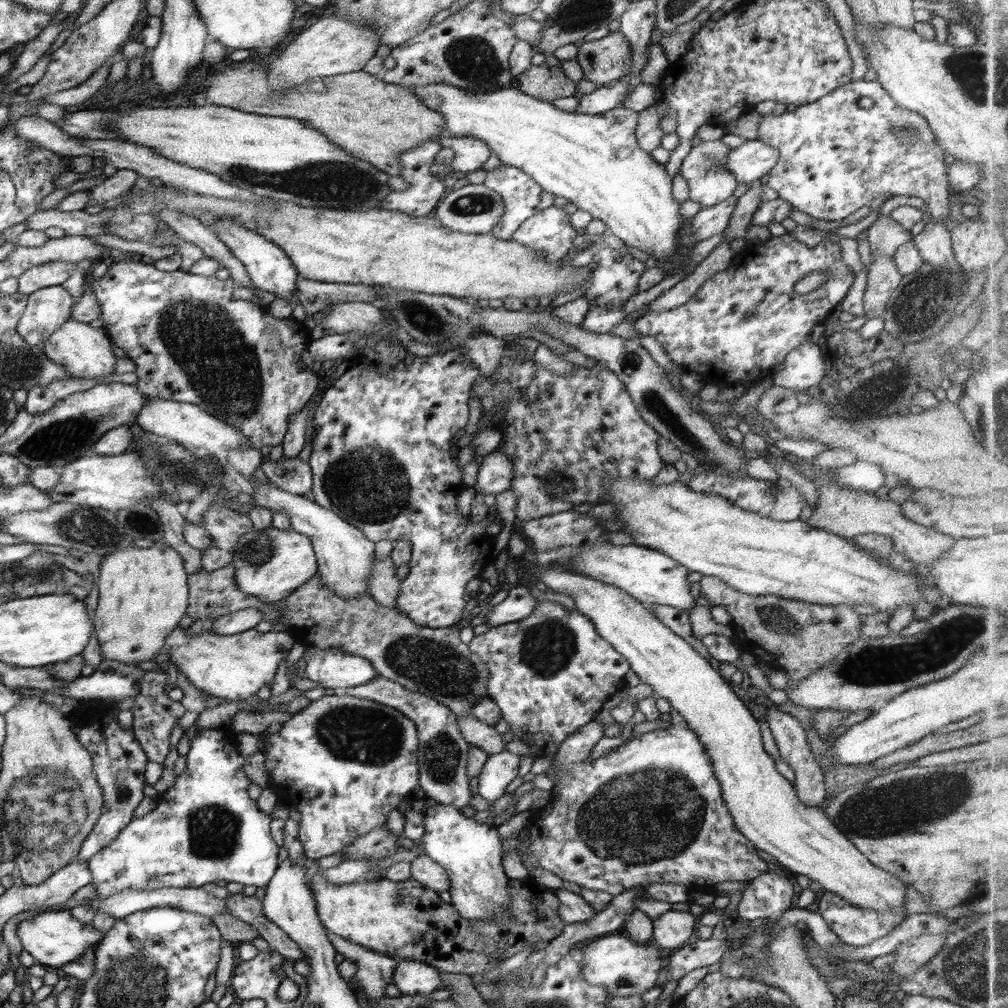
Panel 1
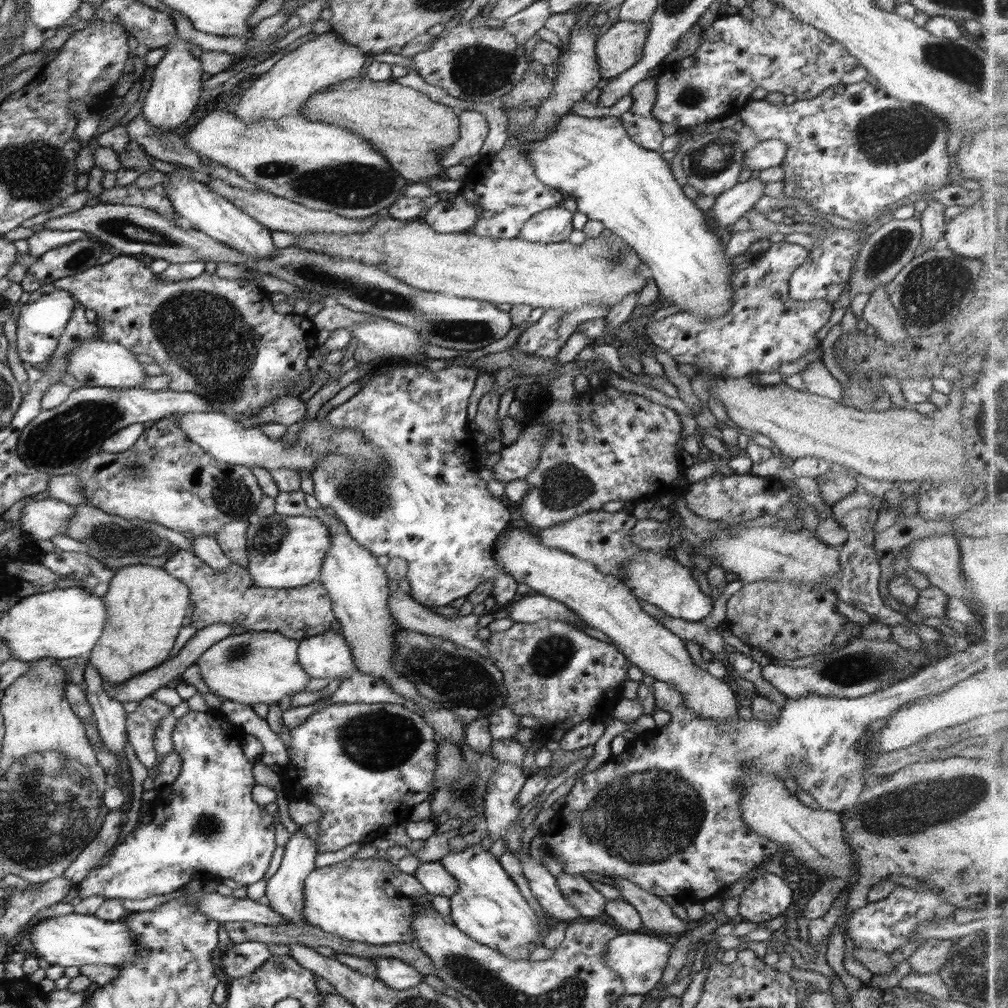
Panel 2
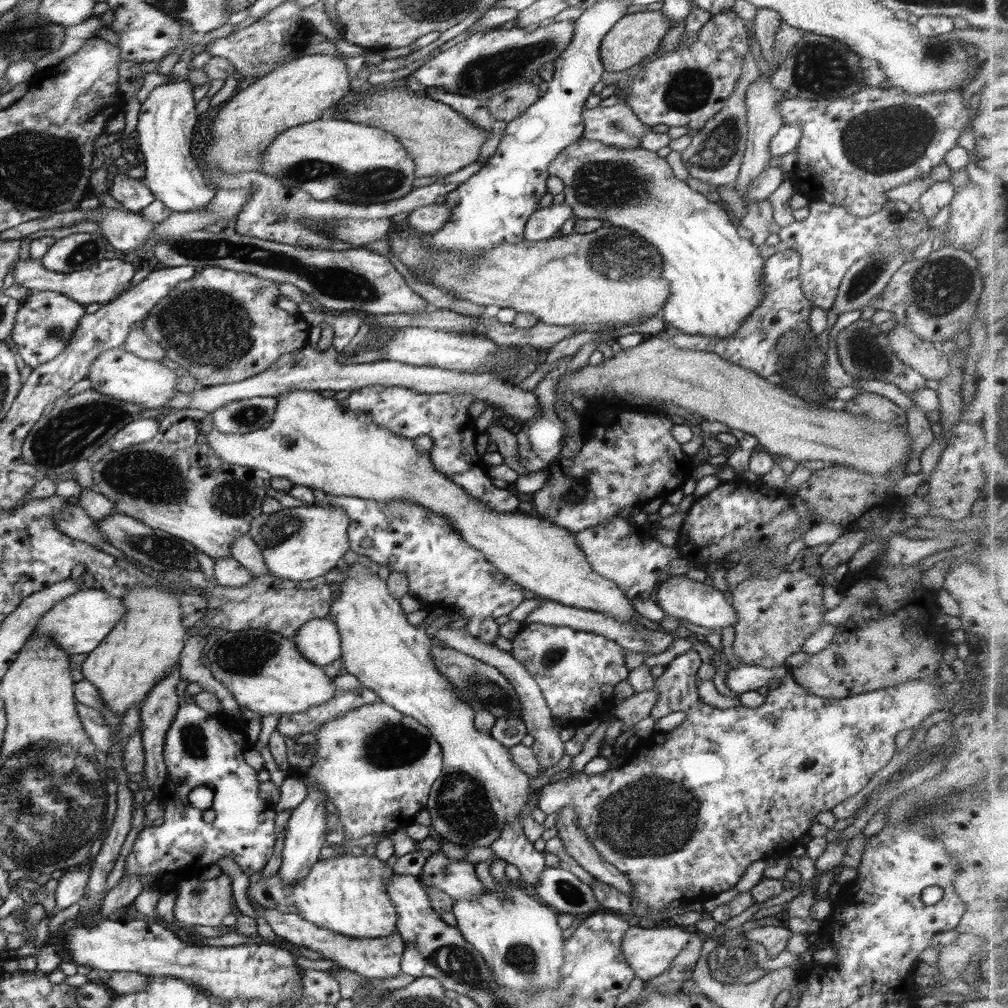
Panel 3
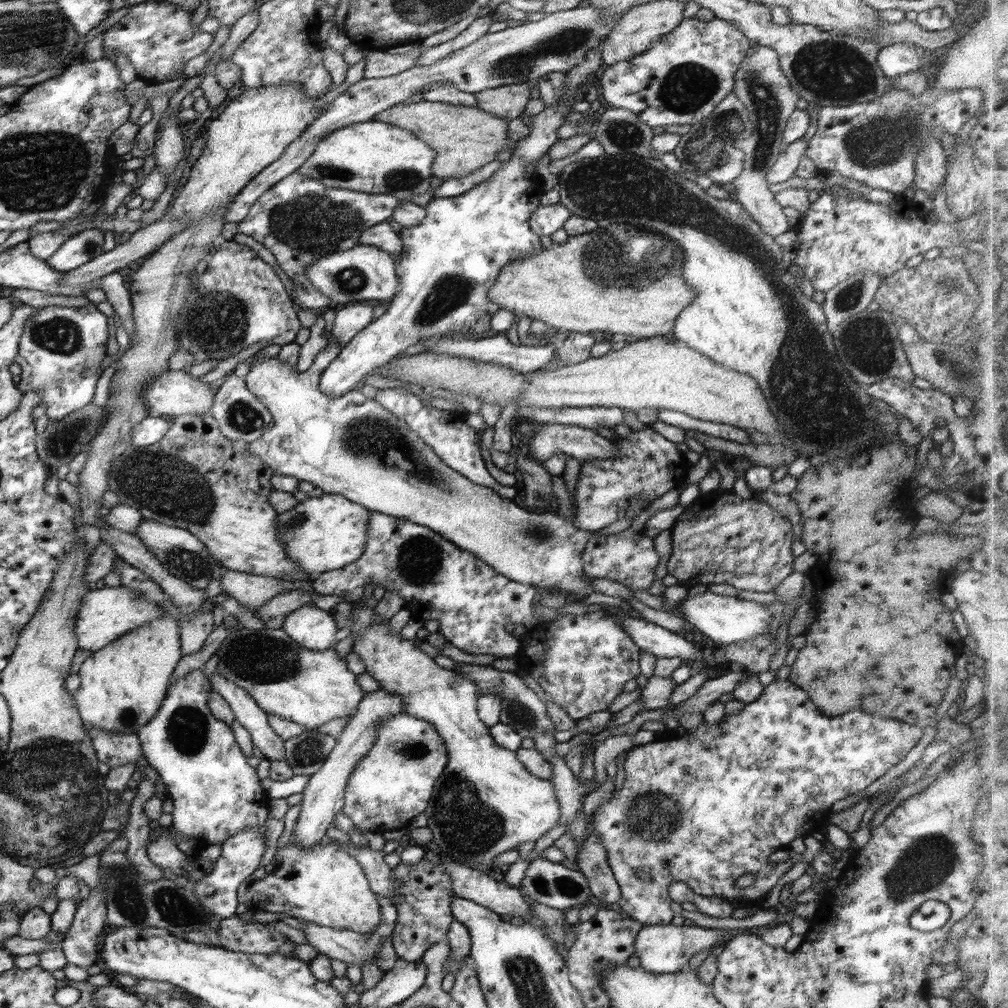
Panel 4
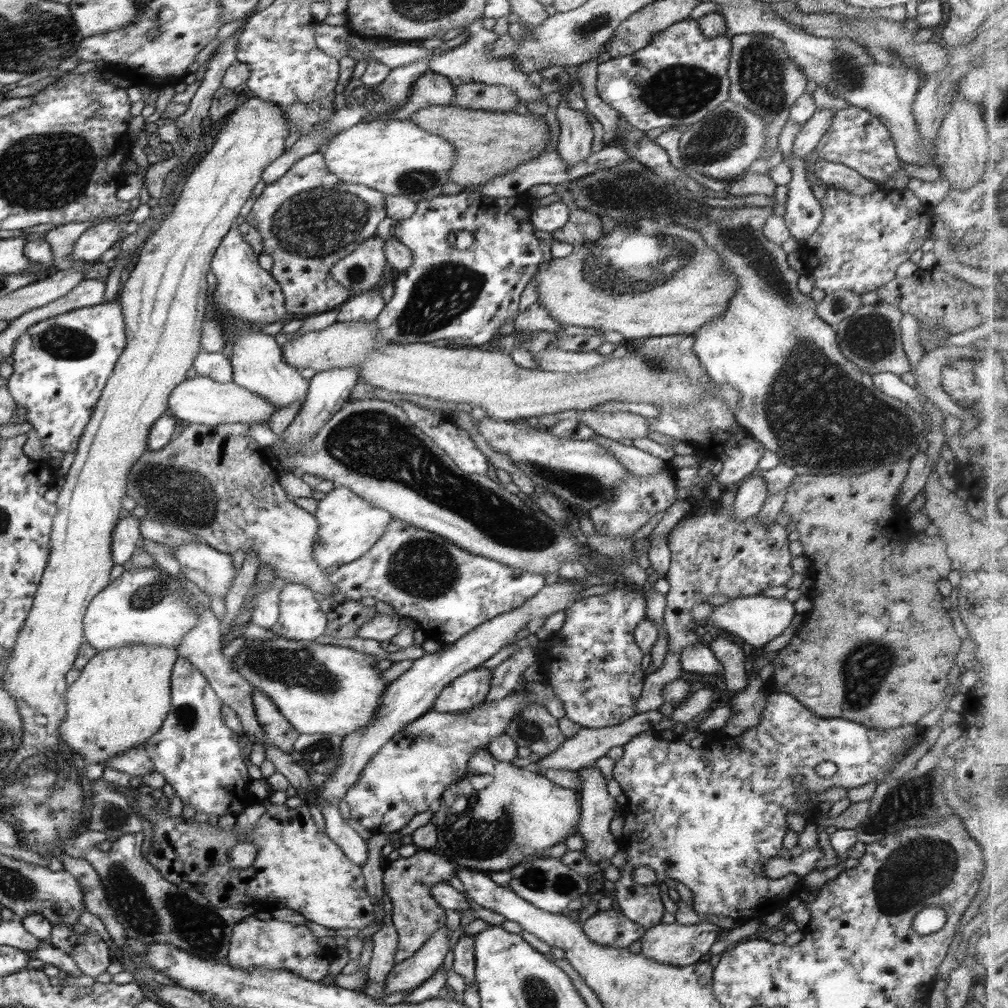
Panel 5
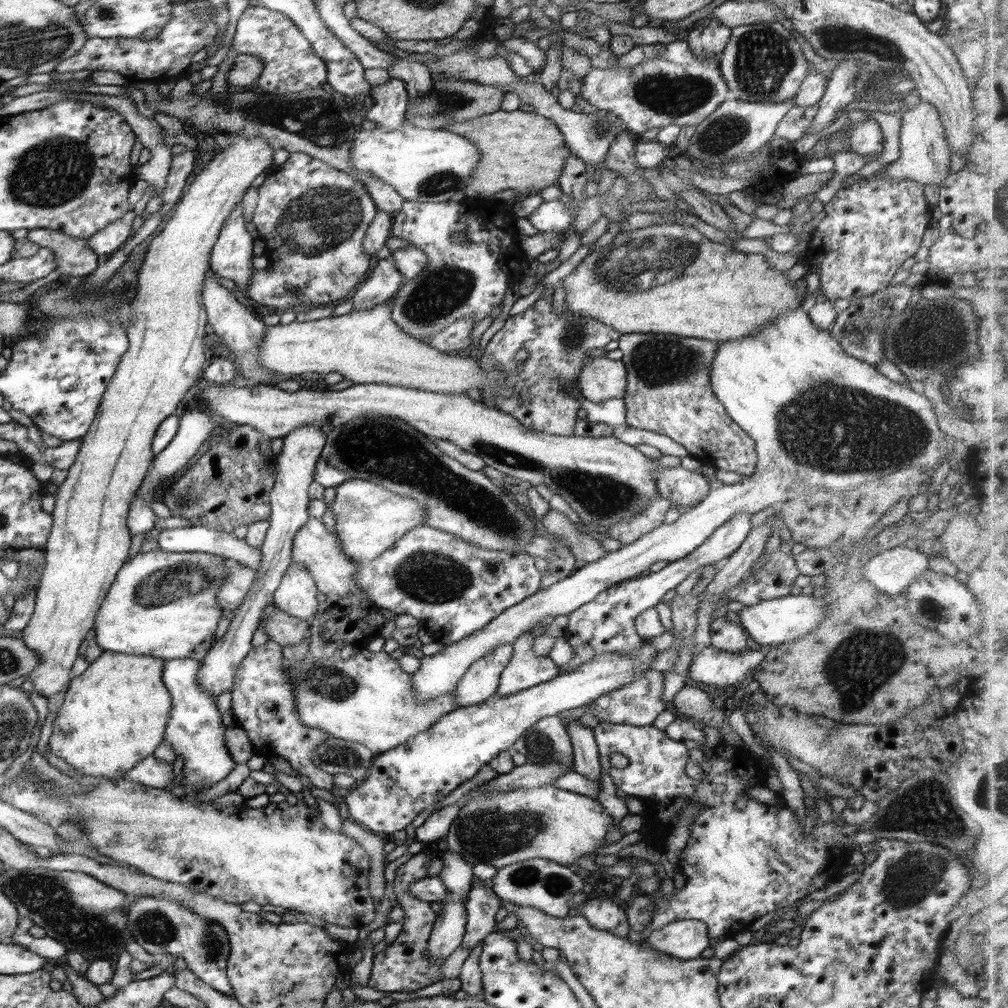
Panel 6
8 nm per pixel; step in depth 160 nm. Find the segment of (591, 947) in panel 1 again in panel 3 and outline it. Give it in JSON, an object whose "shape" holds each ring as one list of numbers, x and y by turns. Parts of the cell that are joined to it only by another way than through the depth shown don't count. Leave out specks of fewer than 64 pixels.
{"shape":[[634,921,631,928,622,937,620,950,622,950,622,954,624,954,635,975,646,983,647,980,668,970,676,955,680,954,680,951,684,950,684,947,688,945,692,930,674,923,654,926]]}

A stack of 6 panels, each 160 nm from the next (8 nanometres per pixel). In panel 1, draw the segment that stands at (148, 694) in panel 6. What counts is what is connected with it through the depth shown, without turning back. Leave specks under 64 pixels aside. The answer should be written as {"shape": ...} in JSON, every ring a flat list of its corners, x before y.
{"shape":[[163,540,142,548,136,544,118,548,115,554,104,556,98,578,98,604,95,610,95,627,99,651,103,660,118,661,136,666,139,662,153,661,165,649,168,636,180,624,182,616,187,614,189,586,183,558]]}

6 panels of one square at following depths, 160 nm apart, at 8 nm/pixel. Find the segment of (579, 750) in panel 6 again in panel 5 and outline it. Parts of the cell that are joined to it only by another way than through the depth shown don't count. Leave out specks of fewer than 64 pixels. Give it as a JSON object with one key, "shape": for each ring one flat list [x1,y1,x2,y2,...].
{"shape":[[594,765,578,769,577,773,581,783,581,817,578,834,586,840,586,848,583,850,586,853,586,858,592,864,600,864,600,861,612,859,620,850,618,839,612,835,609,826,610,821,614,818,614,812,623,809,623,806,608,793,606,779]]}

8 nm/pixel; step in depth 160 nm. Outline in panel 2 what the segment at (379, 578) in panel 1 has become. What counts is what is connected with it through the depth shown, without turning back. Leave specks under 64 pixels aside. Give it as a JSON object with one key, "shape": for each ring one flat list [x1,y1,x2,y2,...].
{"shape":[[400,589,389,596,387,603,389,609,392,611,392,616,397,620,397,623,401,628,405,628,408,631,427,634,428,636,447,638,454,644,457,644,466,650,473,650,476,654,479,654,490,661,491,656,485,642,476,635,476,632,479,630,478,619,480,617,480,612,478,610,474,610,469,615,460,615,454,619,444,617,443,615,431,611,429,607,425,607,423,604,416,602,412,596,404,593]]}

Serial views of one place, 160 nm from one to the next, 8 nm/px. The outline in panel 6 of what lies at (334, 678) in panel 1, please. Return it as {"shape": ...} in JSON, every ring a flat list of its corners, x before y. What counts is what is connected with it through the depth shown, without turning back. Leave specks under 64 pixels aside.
{"shape":[[292,563,272,596,279,610,310,624,317,611,317,586,306,565]]}

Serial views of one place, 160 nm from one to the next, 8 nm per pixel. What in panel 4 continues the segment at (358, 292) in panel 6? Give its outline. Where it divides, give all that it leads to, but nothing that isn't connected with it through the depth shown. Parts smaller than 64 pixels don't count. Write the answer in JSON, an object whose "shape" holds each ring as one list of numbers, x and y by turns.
{"shape":[[371,303,346,304,336,312,331,338,344,346,355,334,372,322,374,307,375,305]]}

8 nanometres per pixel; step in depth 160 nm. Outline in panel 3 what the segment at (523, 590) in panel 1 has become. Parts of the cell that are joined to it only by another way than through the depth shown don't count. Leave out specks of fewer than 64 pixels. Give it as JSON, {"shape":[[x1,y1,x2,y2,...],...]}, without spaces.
{"shape":[[542,600,542,605,534,609,534,611,526,617,523,626,534,623,550,626,565,626,573,628,574,630,599,634,617,642,622,648,626,648,626,650,632,650,632,652,638,652,638,654,646,654,646,657,668,650,668,646,675,640,675,636,671,636,670,634,664,634,661,631,651,629,643,629,642,627,633,627,603,612,566,606,565,604,550,600]]}

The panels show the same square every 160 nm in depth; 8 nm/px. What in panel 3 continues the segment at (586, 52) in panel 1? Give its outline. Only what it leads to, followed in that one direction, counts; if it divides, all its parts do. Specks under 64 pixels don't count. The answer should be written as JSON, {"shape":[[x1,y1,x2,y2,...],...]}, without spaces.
{"shape":[[661,10,625,14,602,40,600,56,603,67,610,72,620,72,642,62,660,49,660,43,670,28,671,20]]}

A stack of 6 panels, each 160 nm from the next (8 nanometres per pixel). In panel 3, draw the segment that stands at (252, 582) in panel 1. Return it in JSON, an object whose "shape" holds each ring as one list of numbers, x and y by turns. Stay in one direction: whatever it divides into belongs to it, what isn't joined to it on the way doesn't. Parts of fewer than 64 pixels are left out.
{"shape":[[314,504,291,508,282,507,273,514,261,513,250,525,248,535,261,548,264,562,271,574,289,581,305,581,324,576,336,568,346,552,352,550,350,539,348,539,348,527,350,527,350,520,342,507,330,505,324,508]]}

